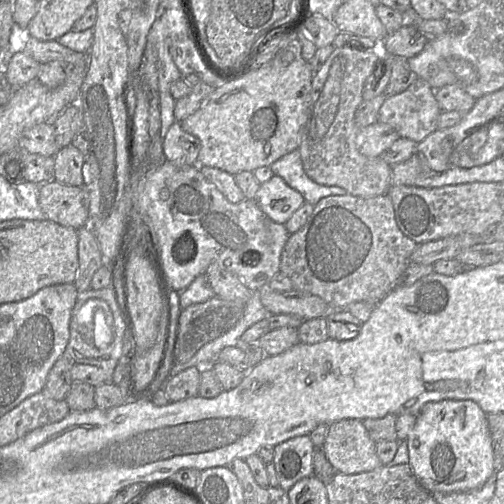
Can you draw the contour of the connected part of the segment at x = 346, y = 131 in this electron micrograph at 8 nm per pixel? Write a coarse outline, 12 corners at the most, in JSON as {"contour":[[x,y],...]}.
{"contour":[[381,46],[334,48],[314,73],[298,147],[318,184],[387,194],[392,166],[357,148]]}

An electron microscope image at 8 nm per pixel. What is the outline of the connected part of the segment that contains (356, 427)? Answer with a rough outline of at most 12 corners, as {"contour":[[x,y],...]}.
{"contour":[[358,419],[331,424],[323,451],[342,474],[382,465]]}

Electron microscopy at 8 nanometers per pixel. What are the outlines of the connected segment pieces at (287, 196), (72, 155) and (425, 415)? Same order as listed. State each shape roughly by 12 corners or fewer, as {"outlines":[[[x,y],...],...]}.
{"outlines":[[[283,178],[260,185],[255,201],[285,224],[305,199]],[[69,144],[54,156],[54,180],[83,186],[85,155]],[[472,400],[430,402],[406,442],[431,493],[495,474],[487,415]]]}

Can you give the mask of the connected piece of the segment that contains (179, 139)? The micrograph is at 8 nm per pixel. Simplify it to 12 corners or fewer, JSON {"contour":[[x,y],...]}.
{"contour":[[176,120],[163,139],[165,158],[198,165],[199,139]]}

